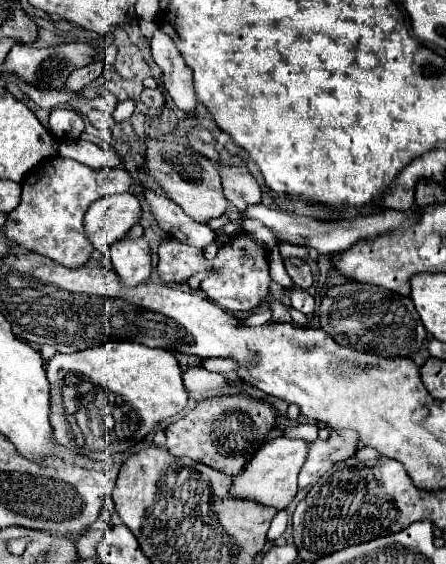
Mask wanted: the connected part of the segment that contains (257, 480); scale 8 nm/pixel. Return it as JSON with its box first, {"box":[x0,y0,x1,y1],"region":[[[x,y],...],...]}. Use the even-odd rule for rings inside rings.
{"box":[231,437,309,509],"region":[[[275,437],[263,443],[263,447],[253,455],[241,475],[233,477],[231,493],[237,497],[247,497],[259,501],[263,505],[271,505],[275,509],[285,509],[297,493],[297,475],[307,459],[309,445],[303,439]]]}

